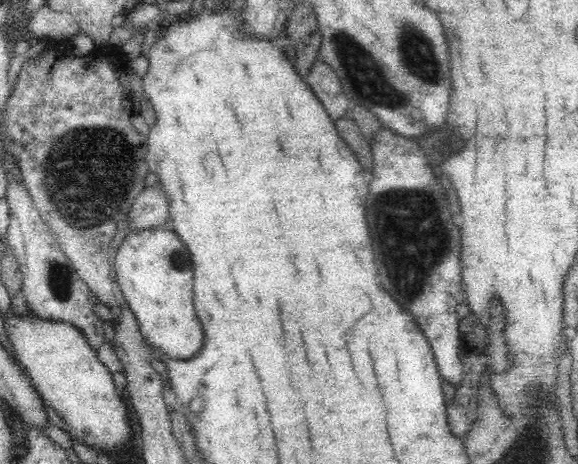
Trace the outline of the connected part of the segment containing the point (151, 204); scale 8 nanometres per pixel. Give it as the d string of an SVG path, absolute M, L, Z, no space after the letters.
M160 182L144 187L127 214L129 225L126 234L130 231L168 225L168 208L170 208L170 203Z

